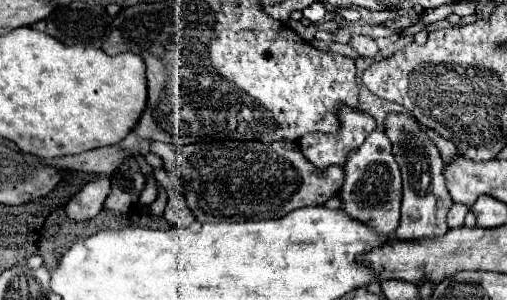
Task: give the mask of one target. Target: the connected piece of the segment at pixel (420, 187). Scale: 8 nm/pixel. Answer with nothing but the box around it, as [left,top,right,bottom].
[385,112,451,240]

